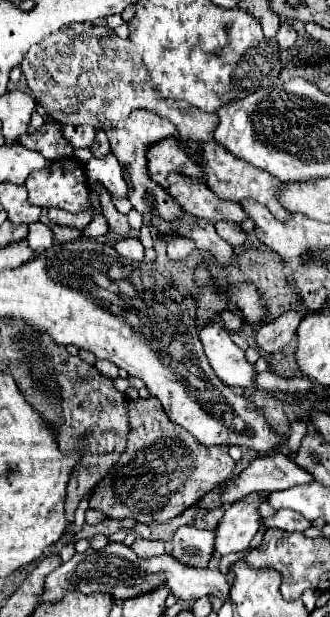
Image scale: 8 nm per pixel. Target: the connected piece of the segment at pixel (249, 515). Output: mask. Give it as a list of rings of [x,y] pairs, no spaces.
[[[248,495],[248,499],[244,499],[244,503],[232,503],[232,507],[226,509],[224,517],[220,519],[218,527],[216,527],[216,541],[214,541],[214,551],[212,551],[212,557],[214,559],[220,559],[228,553],[240,553],[244,549],[248,549],[250,541],[254,539],[254,535],[258,533],[260,529],[260,515],[258,515],[258,505],[266,501],[266,495],[264,499],[260,499],[260,495]]]

